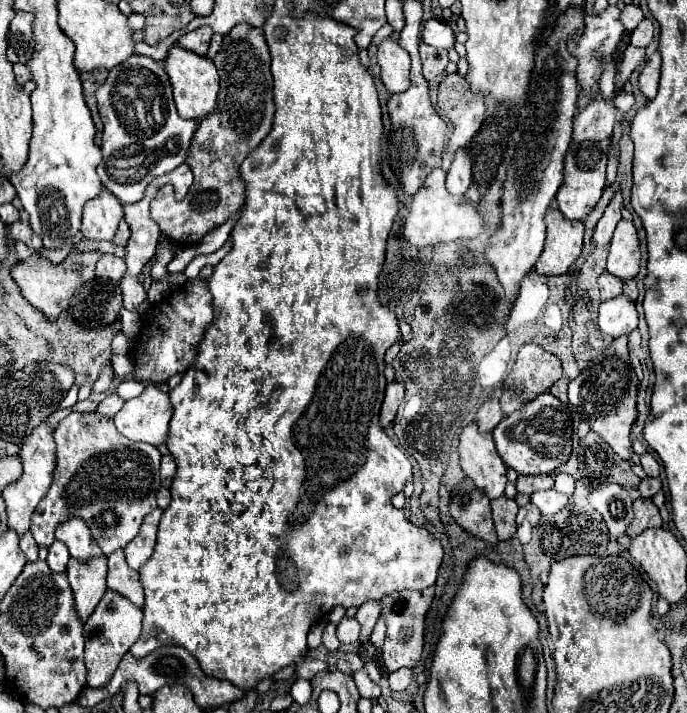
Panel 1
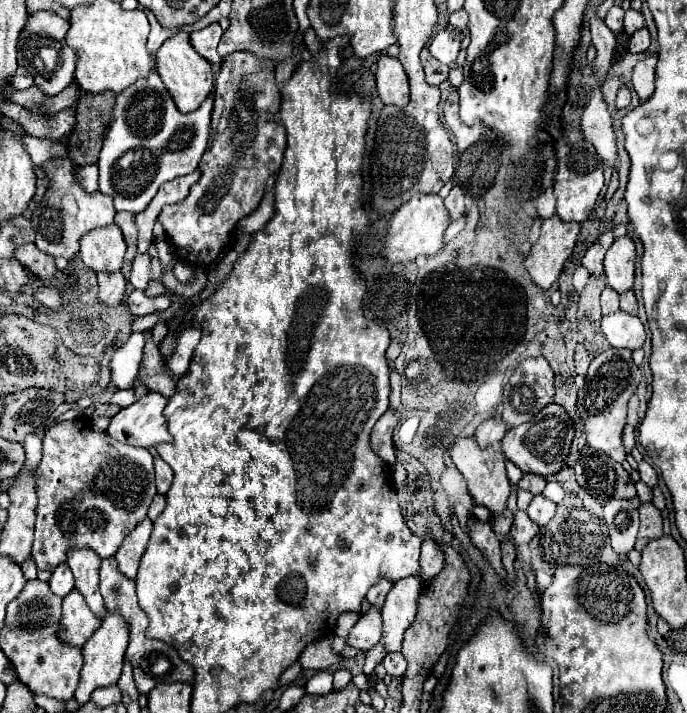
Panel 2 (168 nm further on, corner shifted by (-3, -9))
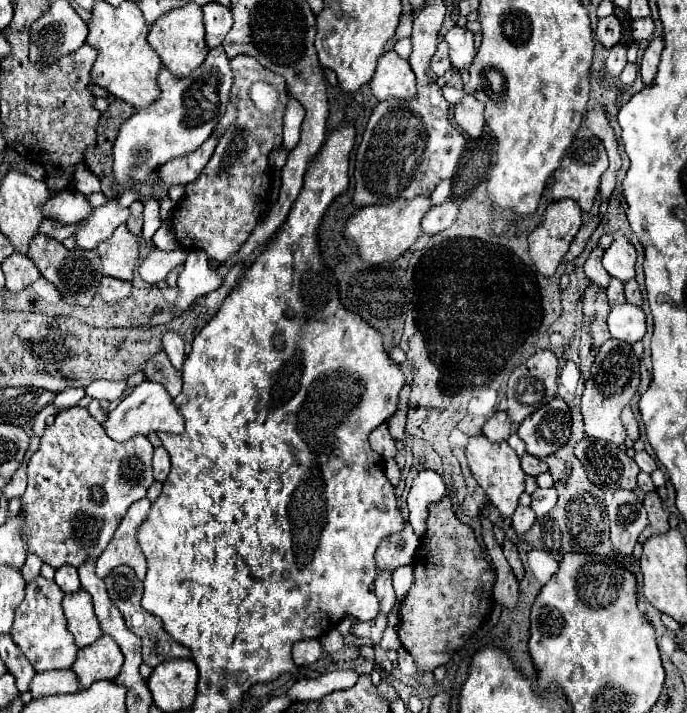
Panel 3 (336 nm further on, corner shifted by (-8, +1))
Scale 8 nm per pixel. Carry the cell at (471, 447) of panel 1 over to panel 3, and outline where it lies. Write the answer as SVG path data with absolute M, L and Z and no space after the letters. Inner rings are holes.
M480 434L470 438L466 446L466 458L476 482L488 494L490 502L502 512L502 516L512 516L518 506L518 498L524 492L526 478L524 470L520 468L520 458L516 456L516 452L508 446L508 442L490 442L484 434Z

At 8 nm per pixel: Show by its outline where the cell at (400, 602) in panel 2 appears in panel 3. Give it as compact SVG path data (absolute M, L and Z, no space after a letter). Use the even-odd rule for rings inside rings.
M400 566L400 568L394 570L394 574L392 574L392 584L394 584L394 592L396 592L396 598L398 598L398 600L404 600L404 596L408 594L412 582L414 582L412 566Z

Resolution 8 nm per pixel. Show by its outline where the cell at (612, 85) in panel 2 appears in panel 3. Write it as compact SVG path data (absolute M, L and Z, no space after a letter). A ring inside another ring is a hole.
M616 44L608 50L608 58L606 58L606 72L614 78L620 76L622 68L626 66L626 46L624 44Z

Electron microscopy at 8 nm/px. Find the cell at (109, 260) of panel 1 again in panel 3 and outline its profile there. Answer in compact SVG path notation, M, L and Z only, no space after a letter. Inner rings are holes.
M104 276L102 282L100 282L100 294L102 294L102 300L104 302L124 300L126 296L130 296L130 290L132 290L132 284L122 282L122 280L116 280L116 278Z

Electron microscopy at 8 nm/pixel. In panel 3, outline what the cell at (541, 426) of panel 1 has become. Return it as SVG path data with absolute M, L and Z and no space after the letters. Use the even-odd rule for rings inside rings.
M554 398L520 424L518 436L524 440L526 452L536 458L546 458L568 442L570 424L572 418L566 402L562 398Z

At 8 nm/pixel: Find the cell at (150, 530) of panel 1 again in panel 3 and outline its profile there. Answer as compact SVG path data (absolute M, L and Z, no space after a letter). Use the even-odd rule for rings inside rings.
M142 498L140 502L134 502L128 508L112 542L106 546L106 550L100 554L100 558L96 562L96 576L98 578L106 578L108 572L120 564L132 566L140 580L146 576L146 558L138 548L136 528L148 516L148 510L150 510L148 498Z

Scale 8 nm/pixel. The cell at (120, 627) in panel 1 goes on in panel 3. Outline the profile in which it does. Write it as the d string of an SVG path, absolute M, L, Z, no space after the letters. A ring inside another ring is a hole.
M102 636L92 646L78 650L78 658L72 670L78 676L80 688L88 688L96 680L114 680L124 662L122 650L112 642L112 638Z

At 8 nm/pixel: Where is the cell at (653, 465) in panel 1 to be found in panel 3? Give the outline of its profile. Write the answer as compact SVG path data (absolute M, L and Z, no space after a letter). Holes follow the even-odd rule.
M644 450L644 452L636 452L636 456L634 456L634 462L638 464L638 468L642 470L642 472L648 472L648 474L652 474L654 470L656 470L656 460Z

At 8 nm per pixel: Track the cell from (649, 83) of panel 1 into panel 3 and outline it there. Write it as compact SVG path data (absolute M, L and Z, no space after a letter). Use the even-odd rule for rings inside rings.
M654 38L646 52L644 52L644 58L642 58L642 64L640 64L640 76L644 80L644 84L650 84L656 70L658 70L658 62L660 62L660 54L662 54L662 48L664 48L664 40L662 38Z

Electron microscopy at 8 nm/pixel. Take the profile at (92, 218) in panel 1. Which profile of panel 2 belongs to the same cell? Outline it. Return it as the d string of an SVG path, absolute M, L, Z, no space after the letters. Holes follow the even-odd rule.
M117 224L95 228L81 240L83 264L93 272L117 272L123 266L125 242Z

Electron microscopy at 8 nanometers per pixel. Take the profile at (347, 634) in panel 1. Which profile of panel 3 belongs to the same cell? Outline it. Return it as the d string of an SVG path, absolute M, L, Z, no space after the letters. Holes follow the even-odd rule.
M378 570L374 580L374 594L380 600L380 614L390 614L390 610L396 604L396 596L392 590L392 572L390 570Z

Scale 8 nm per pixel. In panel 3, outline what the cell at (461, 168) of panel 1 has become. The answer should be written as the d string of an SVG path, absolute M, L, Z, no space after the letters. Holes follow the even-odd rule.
M448 198L444 204L434 206L432 210L428 210L428 214L424 214L422 232L424 234L438 234L438 232L446 230L448 226L452 226L456 216L458 216L458 202Z

